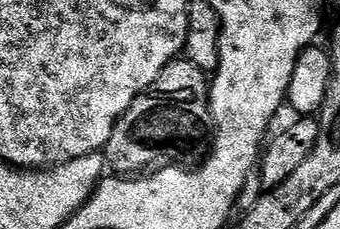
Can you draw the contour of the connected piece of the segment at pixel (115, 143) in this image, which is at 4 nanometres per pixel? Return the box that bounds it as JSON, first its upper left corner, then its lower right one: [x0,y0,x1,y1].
[107,60,210,176]

